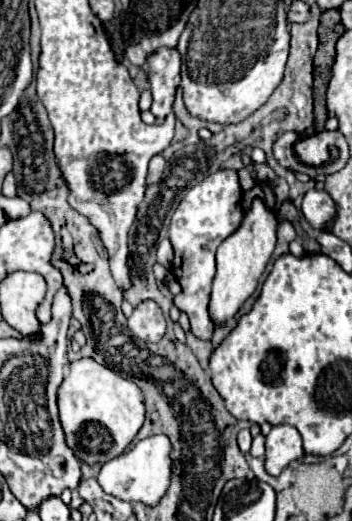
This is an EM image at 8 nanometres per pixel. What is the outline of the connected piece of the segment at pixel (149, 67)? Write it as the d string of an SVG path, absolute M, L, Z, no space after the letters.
M161 46L147 56L145 72L153 94L151 112L155 114L157 120L163 120L173 110L175 94L181 84L179 66L181 66L181 54L177 48Z

